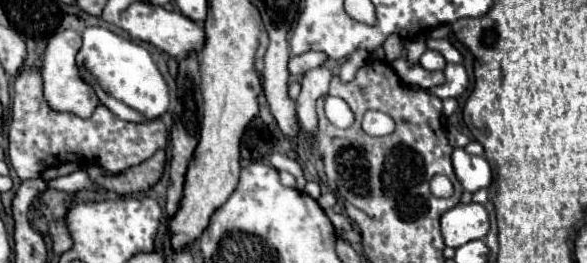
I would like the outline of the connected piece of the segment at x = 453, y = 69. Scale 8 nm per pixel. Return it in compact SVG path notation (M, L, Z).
M446 64L444 71L447 71L447 82L443 86L435 86L431 88L429 92L439 96L439 98L455 98L459 94L465 92L467 84L469 84L469 78L467 78L467 72L461 64Z

